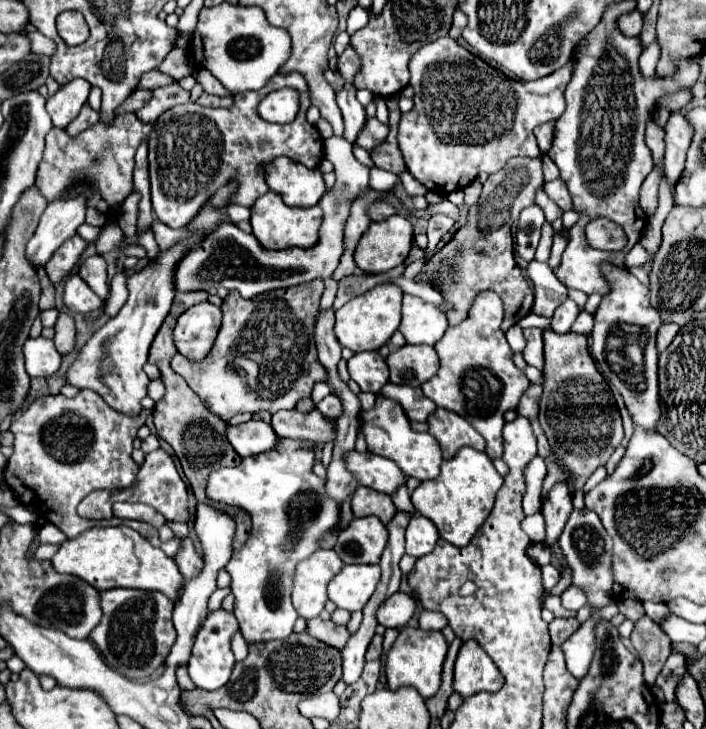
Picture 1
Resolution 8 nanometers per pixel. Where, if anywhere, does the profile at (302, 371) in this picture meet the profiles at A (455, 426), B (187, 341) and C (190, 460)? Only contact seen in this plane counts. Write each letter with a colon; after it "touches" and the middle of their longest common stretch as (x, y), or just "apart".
A: apart
B: touches (213, 343)
C: touches (195, 392)

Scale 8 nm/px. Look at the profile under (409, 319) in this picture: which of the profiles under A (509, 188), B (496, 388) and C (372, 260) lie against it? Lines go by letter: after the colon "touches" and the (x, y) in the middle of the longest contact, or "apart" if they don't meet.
A: touches (447, 318)
B: touches (441, 337)
C: apart

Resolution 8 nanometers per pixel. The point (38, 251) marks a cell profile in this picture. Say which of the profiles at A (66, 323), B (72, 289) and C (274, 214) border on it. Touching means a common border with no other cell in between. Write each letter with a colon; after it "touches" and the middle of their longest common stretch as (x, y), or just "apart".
A: apart
B: apart
C: apart

